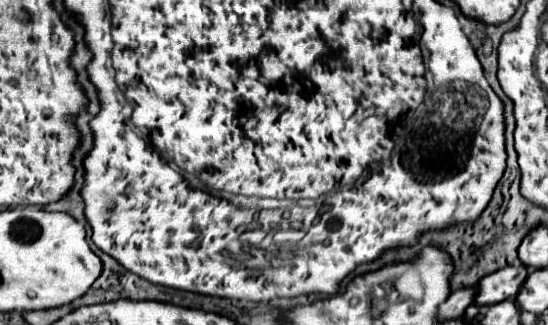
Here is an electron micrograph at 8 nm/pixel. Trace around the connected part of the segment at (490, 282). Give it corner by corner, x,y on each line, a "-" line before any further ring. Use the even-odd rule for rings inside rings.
519,264
519,266
505,266
501,270
485,276
479,282
481,294
477,294
475,304
497,304
497,302
515,298
519,288
523,286
527,274
529,274
527,266

